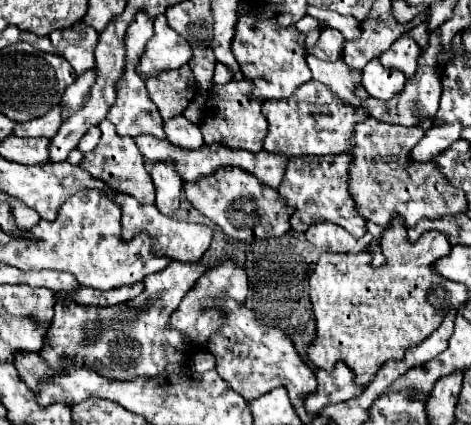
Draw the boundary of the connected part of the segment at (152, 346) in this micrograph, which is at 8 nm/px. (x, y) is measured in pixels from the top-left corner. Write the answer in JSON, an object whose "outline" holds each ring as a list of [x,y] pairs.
{"outline":[[[172,261],[166,271],[146,277],[144,291],[132,301],[114,307],[86,307],[78,303],[74,303],[74,307],[56,307],[52,325],[44,337],[40,357],[54,371],[72,365],[74,361],[88,361],[90,369],[102,375],[112,373],[112,379],[118,381],[130,381],[138,375],[154,377],[166,371],[166,367],[168,371],[180,369],[182,353],[184,361],[188,361],[190,347],[184,343],[182,351],[182,337],[178,331],[170,331],[170,327],[166,327],[166,319],[170,319],[170,311],[178,307],[184,295],[196,287],[198,279],[208,269],[210,267],[202,263]]]}

